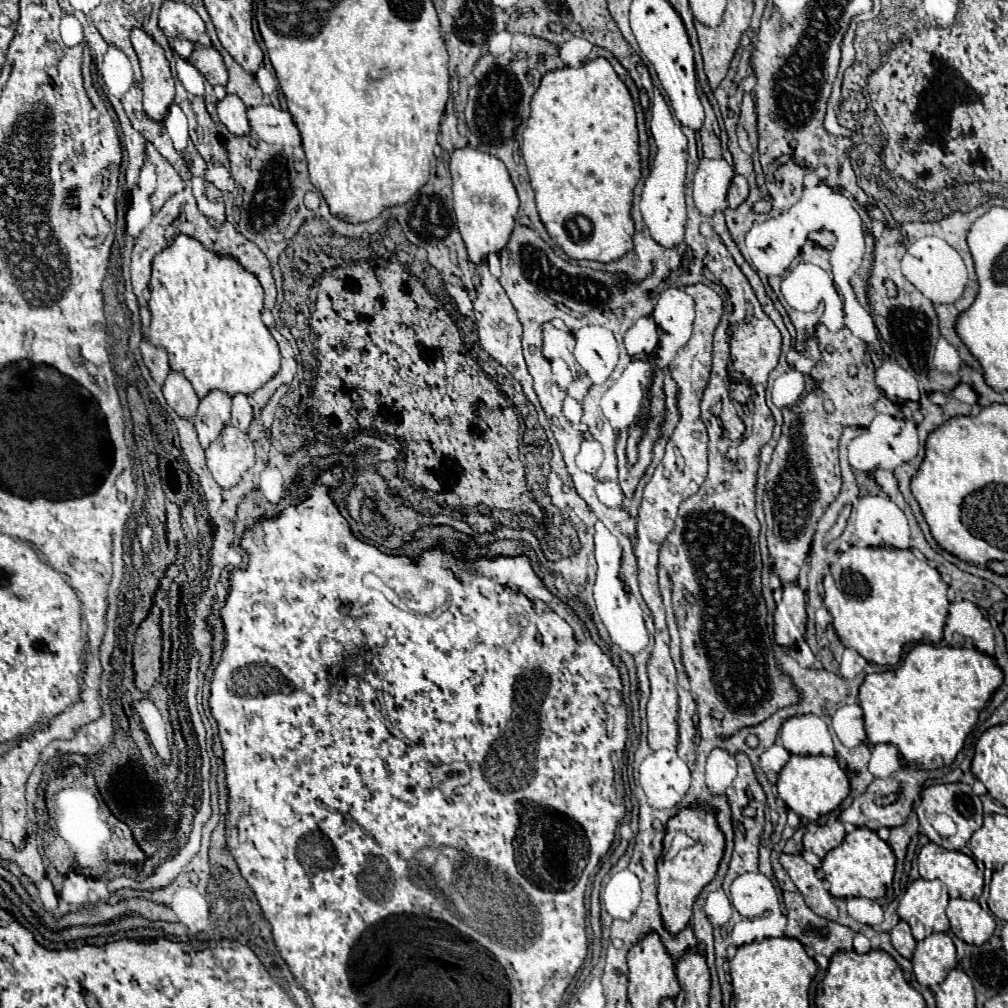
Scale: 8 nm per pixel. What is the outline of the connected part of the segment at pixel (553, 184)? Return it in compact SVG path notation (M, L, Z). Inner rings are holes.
M598 57L580 65L578 69L562 67L546 73L532 97L530 107L532 111L520 149L528 169L530 185L536 193L538 213L548 235L572 259L590 259L600 263L620 259L632 249L634 221L630 207L634 187L640 179L634 101L626 85L616 75L612 65L604 57Z

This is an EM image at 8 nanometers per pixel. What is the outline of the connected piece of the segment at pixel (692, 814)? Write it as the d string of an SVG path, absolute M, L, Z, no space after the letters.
M688 805L670 817L664 835L664 855L660 855L658 863L658 903L664 925L670 933L682 931L690 923L692 905L698 893L714 879L722 855L724 833L718 827L714 807Z

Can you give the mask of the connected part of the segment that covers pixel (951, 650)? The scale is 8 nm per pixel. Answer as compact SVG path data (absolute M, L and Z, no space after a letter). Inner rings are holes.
M918 643L908 651L906 663L902 661L902 665L884 673L866 675L864 683L860 685L860 707L864 709L866 739L872 745L894 743L906 763L916 765L920 769L936 769L950 765L962 749L966 735L978 721L980 711L994 695L994 691L1000 689L1002 681L1004 673L998 667L996 659L978 651L976 647Z

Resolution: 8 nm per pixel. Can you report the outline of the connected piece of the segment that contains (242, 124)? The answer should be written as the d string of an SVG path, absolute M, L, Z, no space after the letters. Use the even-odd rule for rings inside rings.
M226 95L218 101L218 117L234 135L248 135L250 125L246 117L246 107L238 95Z

